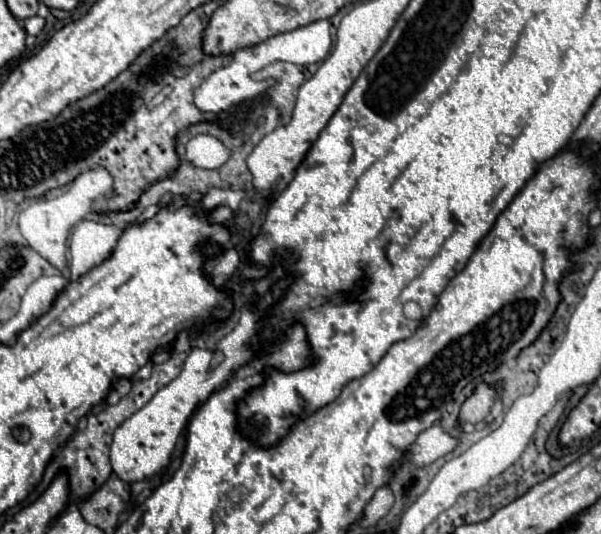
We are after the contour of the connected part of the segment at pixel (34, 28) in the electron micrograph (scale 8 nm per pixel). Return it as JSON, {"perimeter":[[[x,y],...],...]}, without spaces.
{"perimeter":[[[32,16],[32,18],[28,18],[26,22],[24,22],[24,28],[26,28],[26,32],[30,34],[30,36],[38,36],[40,32],[42,32],[42,28],[44,28],[44,18],[40,18],[40,16]]]}

